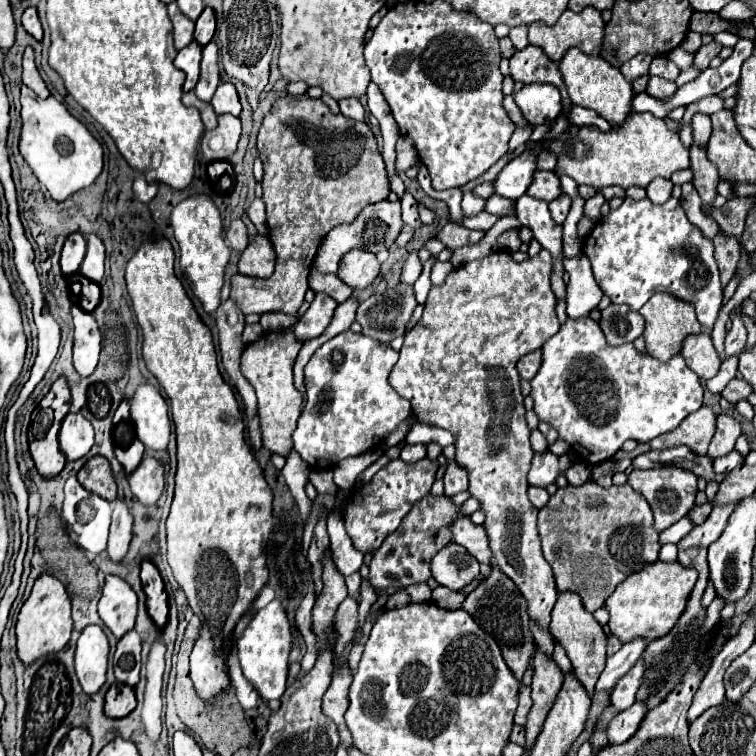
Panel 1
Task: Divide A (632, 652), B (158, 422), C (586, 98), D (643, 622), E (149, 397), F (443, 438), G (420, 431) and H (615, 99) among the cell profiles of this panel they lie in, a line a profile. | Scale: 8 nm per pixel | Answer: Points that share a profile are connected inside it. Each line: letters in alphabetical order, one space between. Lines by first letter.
A
B E
C H
D
F G

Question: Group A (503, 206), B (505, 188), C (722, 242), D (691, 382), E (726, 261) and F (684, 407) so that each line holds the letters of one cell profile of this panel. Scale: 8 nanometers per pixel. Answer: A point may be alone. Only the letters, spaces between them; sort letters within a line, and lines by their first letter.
A
B
C E
D F

